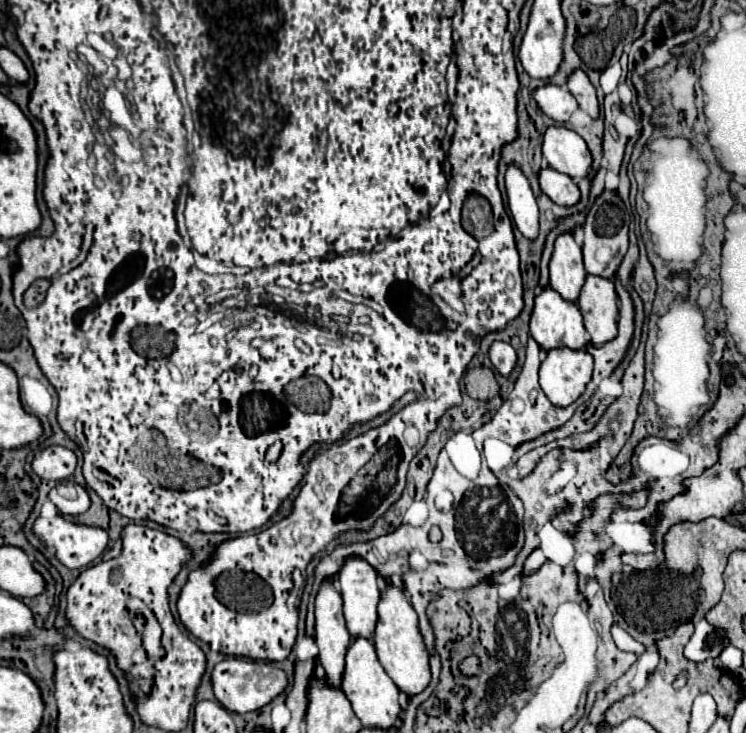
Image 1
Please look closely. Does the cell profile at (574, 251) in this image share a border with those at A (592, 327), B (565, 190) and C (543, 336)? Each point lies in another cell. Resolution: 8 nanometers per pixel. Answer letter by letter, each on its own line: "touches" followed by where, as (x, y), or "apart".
A: touches (581, 289)
B: apart
C: touches (560, 295)

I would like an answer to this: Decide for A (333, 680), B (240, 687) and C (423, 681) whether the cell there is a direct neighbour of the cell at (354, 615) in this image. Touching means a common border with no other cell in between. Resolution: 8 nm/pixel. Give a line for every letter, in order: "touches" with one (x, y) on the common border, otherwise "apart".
A: touches (342, 612)
B: apart
C: touches (377, 616)

